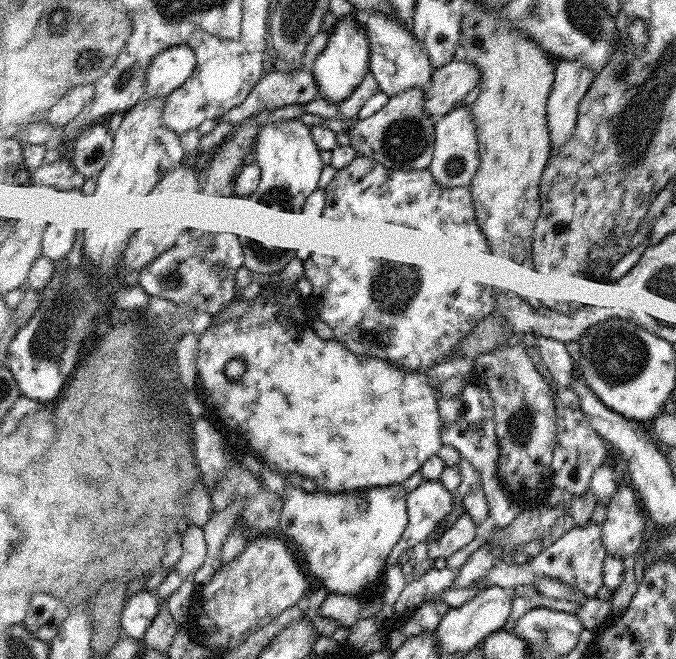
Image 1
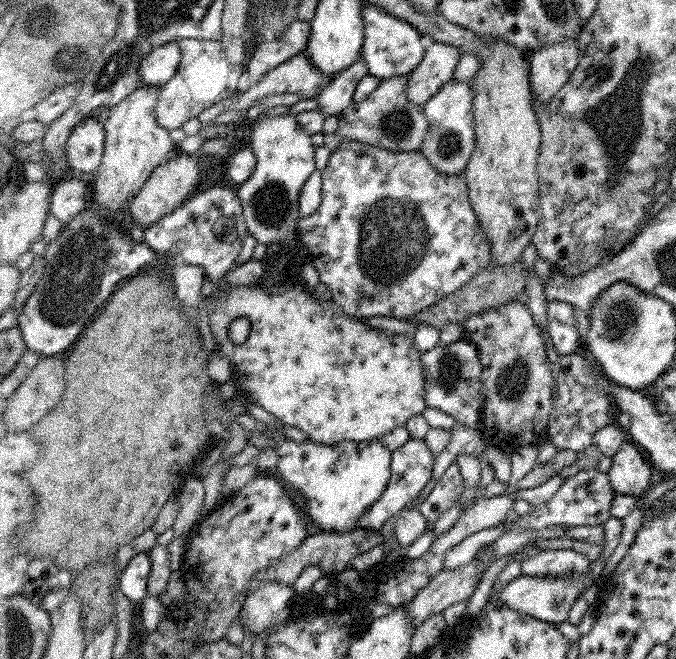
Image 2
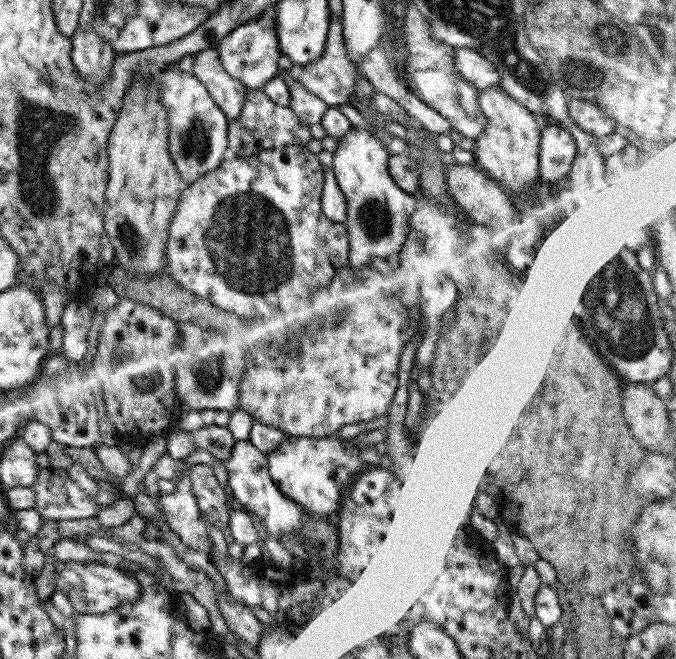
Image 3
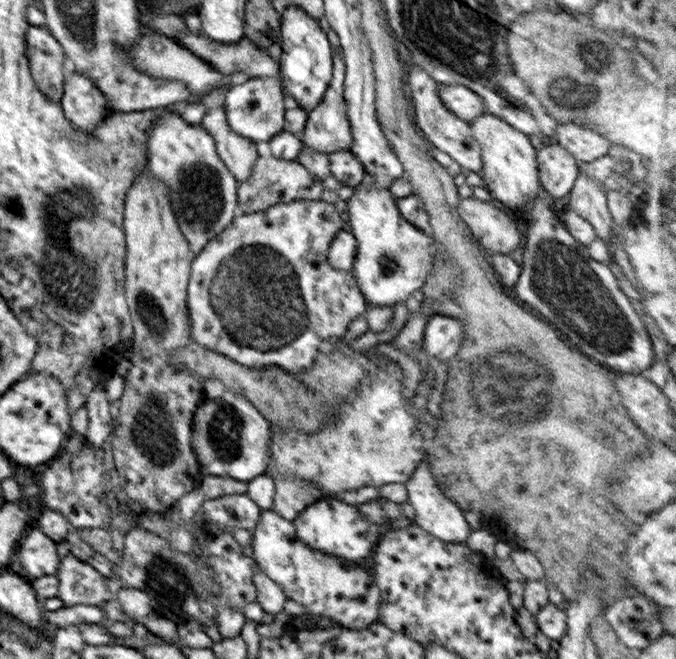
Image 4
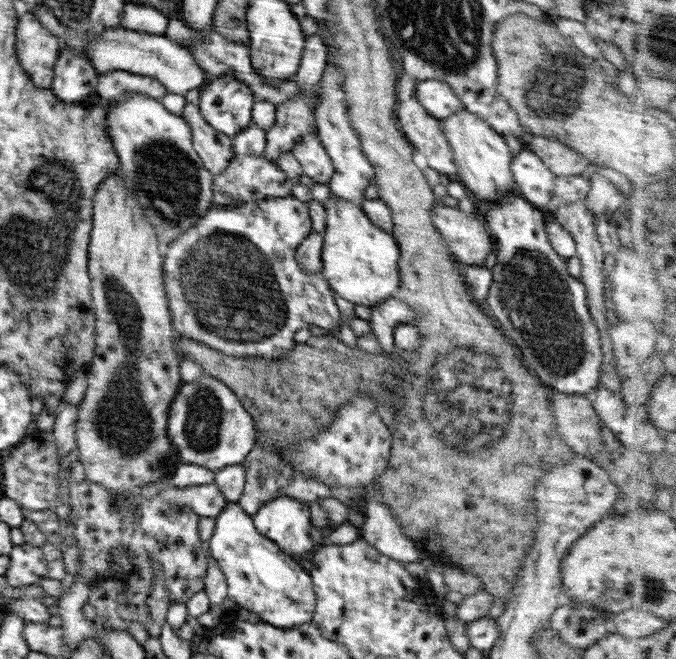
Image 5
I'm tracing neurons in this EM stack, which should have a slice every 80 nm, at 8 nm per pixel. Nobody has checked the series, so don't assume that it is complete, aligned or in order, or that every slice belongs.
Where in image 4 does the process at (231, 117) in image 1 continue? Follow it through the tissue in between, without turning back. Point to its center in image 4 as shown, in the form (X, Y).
(328, 130)

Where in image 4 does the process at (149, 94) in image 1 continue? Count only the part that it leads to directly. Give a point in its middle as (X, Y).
(460, 100)

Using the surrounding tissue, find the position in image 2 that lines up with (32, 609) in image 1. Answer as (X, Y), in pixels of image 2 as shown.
(32, 576)

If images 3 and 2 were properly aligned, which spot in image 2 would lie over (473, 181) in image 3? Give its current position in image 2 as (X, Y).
(172, 172)

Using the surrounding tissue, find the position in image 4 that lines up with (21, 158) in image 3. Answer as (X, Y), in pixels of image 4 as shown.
(40, 242)

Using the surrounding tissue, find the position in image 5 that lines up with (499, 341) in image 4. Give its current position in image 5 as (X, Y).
(462, 355)

